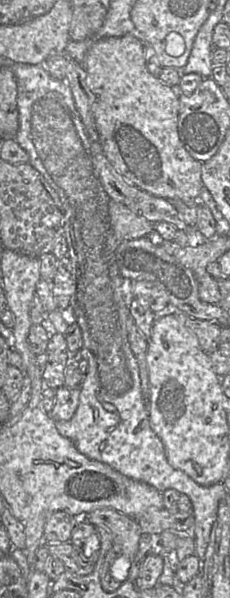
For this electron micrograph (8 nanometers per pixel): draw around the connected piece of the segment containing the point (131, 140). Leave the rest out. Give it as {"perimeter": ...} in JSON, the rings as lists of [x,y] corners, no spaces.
{"perimeter":[[[138,33],[100,39],[87,51],[83,66],[88,75],[88,85],[94,94],[93,112],[98,133],[98,142],[101,144],[103,153],[113,167],[127,181],[156,197],[168,199],[170,201],[174,199],[199,199],[200,193],[204,188],[201,177],[203,163],[193,158],[184,148],[180,140],[178,133],[179,93],[176,87],[170,87],[164,84],[159,78],[153,76],[149,72],[145,57],[145,42],[138,36]]]}

